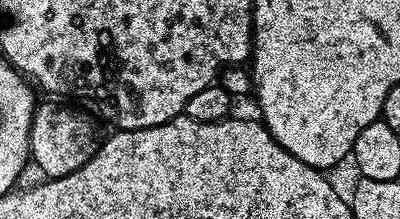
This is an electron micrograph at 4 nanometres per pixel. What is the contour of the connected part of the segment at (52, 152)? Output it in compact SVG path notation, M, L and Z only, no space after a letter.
M39 102L35 108L32 119L32 129L29 131L29 147L31 160L39 164L49 179L59 179L86 165L98 152L100 134L98 135L91 119L82 111L70 107L57 107L54 103Z

